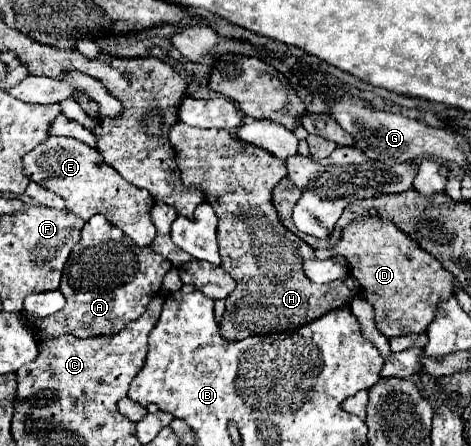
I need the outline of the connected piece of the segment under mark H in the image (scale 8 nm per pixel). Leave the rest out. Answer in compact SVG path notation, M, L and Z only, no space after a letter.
M181 121L175 127L171 127L169 141L177 151L183 181L187 185L191 183L199 187L205 195L205 201L215 209L219 217L217 241L221 245L221 257L223 257L221 265L237 283L235 291L227 299L227 311L221 323L221 335L225 339L239 341L249 335L269 335L277 331L299 329L319 319L321 315L351 303L353 293L343 281L317 285L311 279L307 279L307 275L303 275L303 261L315 257L313 249L279 223L277 211L271 203L275 183L279 183L287 175L285 161L275 159L267 155L267 151L237 139L237 135L233 135L227 129L195 129Z

